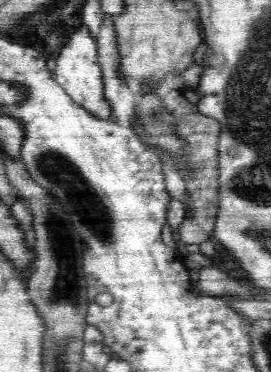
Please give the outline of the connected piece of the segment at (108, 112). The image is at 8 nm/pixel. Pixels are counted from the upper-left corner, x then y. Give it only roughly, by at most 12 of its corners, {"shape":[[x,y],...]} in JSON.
{"shape":[[88,27],[59,53],[55,81],[83,109],[115,121]]}

